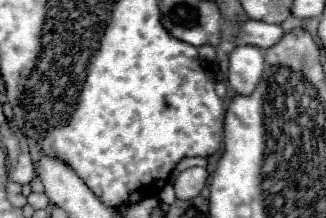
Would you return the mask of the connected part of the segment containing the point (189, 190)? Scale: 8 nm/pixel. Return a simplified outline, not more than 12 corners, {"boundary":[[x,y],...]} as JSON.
{"boundary":[[205,168],[183,170],[173,182],[179,200],[191,200],[207,182]]}

